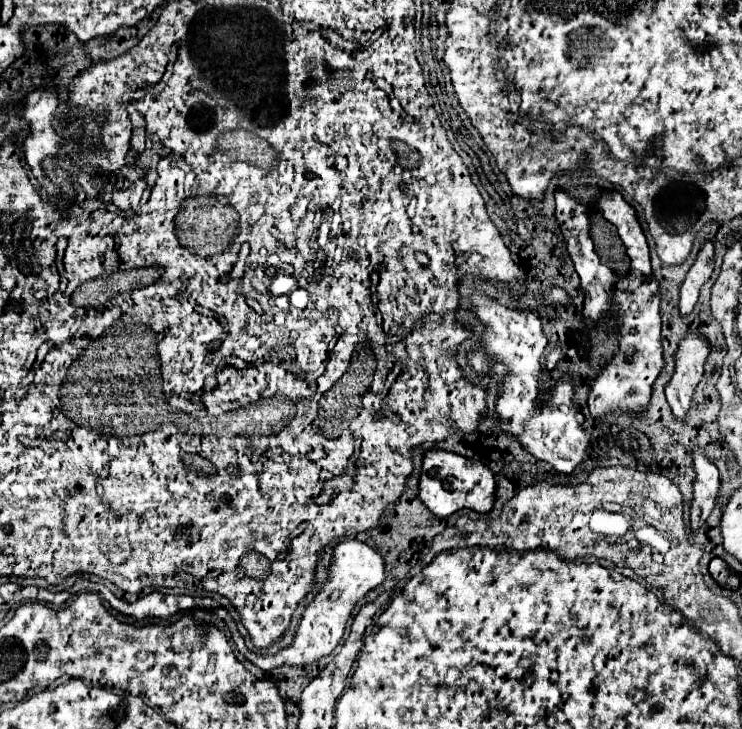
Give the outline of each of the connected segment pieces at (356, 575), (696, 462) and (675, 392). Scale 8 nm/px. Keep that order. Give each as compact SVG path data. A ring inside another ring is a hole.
M351 538L351 540L345 540L345 542L335 546L335 560L333 560L331 572L333 574L331 574L329 582L315 596L315 600L305 608L305 614L303 614L303 620L299 624L293 646L281 650L275 656L261 656L261 654L255 654L255 652L247 650L243 638L237 636L237 650L251 664L261 668L263 672L269 672L269 670L279 668L283 664L287 664L287 666L305 666L305 664L321 660L323 656L329 656L343 638L343 630L345 630L345 624L349 620L349 614L351 614L353 606L361 598L365 598L375 586L379 586L385 580L385 560L383 560L383 556L379 552L375 552L367 544Z
M693 452L693 466L697 470L697 478L691 504L691 530L697 532L707 522L719 496L719 470L705 458L703 452Z
M695 334L679 344L679 354L675 354L675 374L665 388L671 412L679 422L687 418L691 396L703 378L707 356L709 346L701 338L695 338Z

